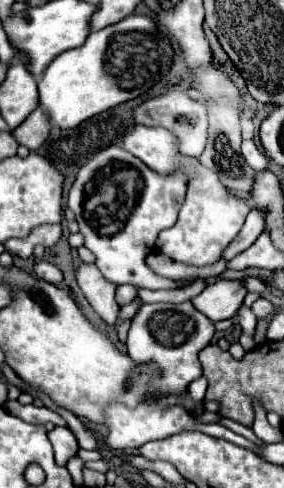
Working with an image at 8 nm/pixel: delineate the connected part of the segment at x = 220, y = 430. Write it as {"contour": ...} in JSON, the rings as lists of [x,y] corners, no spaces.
{"contour":[[[110,404],[110,406],[106,408],[106,416],[108,416],[108,418],[106,418],[108,436],[105,437],[105,444],[110,448],[114,448],[114,450],[138,448],[138,446],[142,446],[142,444],[146,444],[146,442],[150,442],[150,440],[162,440],[162,438],[168,438],[170,434],[178,434],[178,432],[182,432],[182,430],[192,430],[192,428],[194,428],[194,430],[202,430],[202,432],[206,432],[206,434],[210,434],[210,436],[226,438],[226,440],[230,440],[232,444],[238,444],[238,446],[242,446],[242,448],[252,450],[254,454],[259,454],[260,452],[254,442],[246,440],[244,436],[238,436],[238,434],[235,434],[232,430],[224,428],[222,424],[196,423],[196,420],[194,420],[190,414],[186,414],[182,408],[158,410],[158,406],[154,406],[154,404],[142,404],[142,406],[134,408],[134,410],[130,410],[130,408],[122,406],[122,404]]]}

